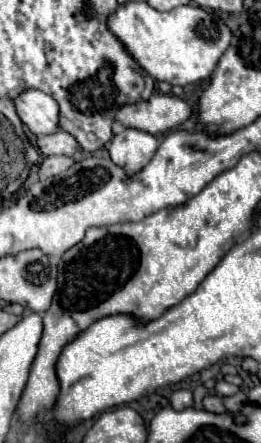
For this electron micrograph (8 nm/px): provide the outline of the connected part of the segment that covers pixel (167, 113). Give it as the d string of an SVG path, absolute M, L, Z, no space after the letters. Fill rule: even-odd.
M156 92L150 100L122 106L116 112L116 122L128 128L138 128L150 134L162 134L180 126L192 114L192 108L178 96Z

